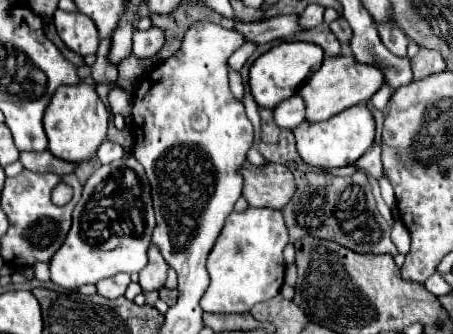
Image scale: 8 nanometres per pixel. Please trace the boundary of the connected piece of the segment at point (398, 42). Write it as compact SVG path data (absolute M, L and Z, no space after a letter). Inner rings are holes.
M387 24L387 26L379 28L379 36L381 36L381 40L383 40L383 46L385 46L391 54L401 56L401 58L407 56L407 44L409 44L409 40L407 40L407 36L405 36L397 26L391 24L391 28L389 28L389 24Z

